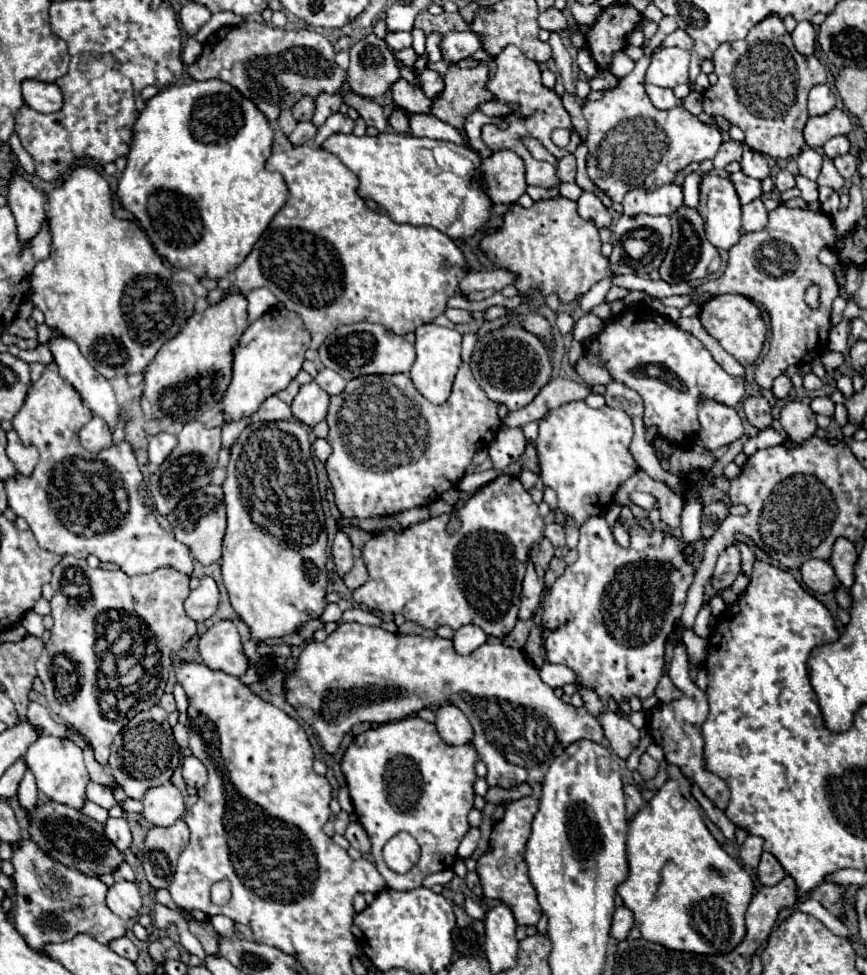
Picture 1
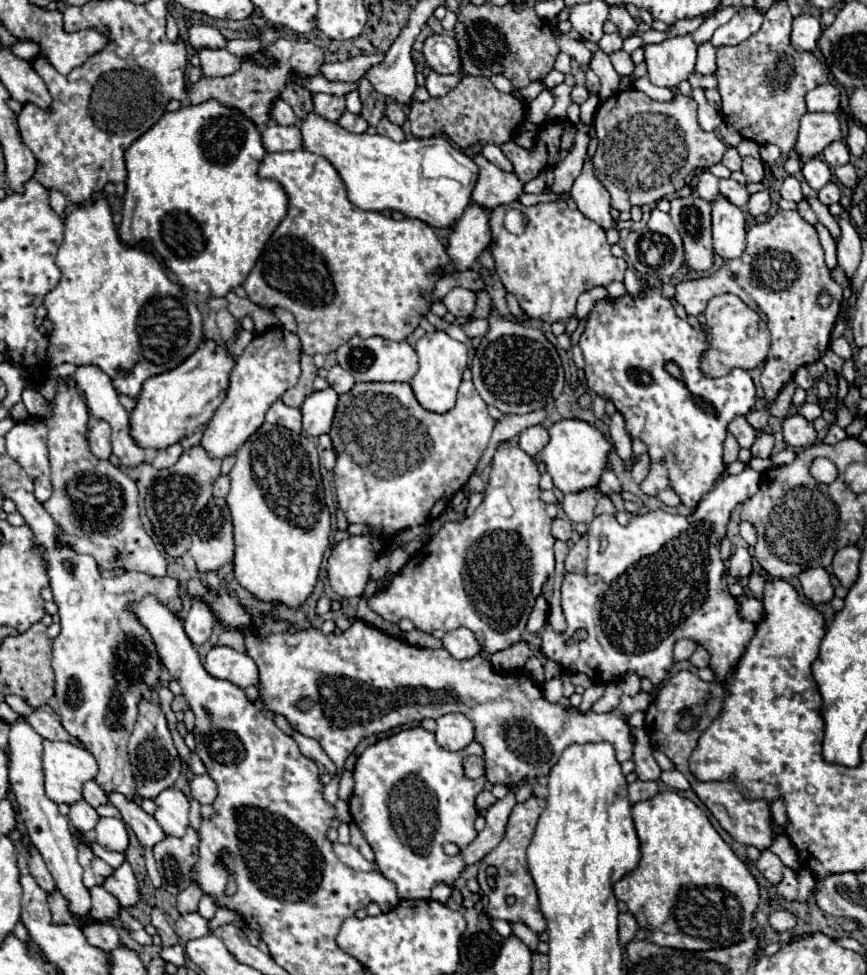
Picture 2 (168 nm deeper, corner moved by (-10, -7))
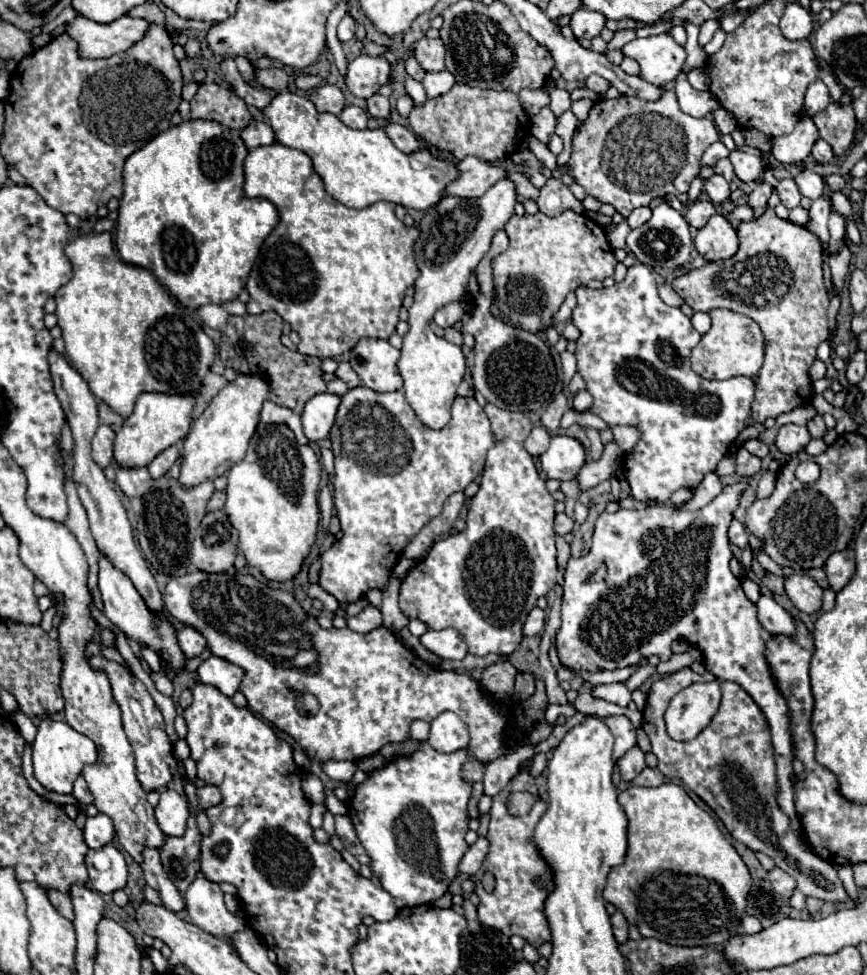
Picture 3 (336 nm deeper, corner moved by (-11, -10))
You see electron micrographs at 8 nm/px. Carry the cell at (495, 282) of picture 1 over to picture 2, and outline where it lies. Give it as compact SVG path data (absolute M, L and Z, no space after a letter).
M455 287L443 297L443 305L457 319L467 317L467 315L471 315L471 311L475 307L475 293L469 289L463 289L463 287Z

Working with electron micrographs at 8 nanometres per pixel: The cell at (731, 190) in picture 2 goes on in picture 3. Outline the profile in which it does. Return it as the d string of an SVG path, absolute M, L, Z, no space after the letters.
M714 174L706 184L704 184L704 192L708 194L708 198L714 202L714 204L722 204L730 198L730 184L720 176L720 174Z

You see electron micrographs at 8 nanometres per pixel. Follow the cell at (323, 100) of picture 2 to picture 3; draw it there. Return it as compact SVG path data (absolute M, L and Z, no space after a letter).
M324 84L320 88L316 88L312 94L310 94L310 100L314 102L316 110L318 112L330 112L330 114L340 114L344 110L344 94L338 86L332 86L332 84Z

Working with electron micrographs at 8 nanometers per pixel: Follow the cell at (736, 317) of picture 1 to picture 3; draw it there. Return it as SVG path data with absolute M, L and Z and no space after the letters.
M724 308L712 310L710 318L712 328L692 350L692 370L696 370L696 374L700 374L702 378L716 380L728 380L732 376L756 376L764 362L764 336L760 334L760 326L756 326L752 318Z

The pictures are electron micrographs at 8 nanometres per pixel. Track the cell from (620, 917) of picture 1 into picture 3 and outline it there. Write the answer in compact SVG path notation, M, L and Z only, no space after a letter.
M616 910L612 914L612 928L614 928L614 938L618 944L624 944L628 940L628 922L624 918L624 914L620 914L620 910Z

